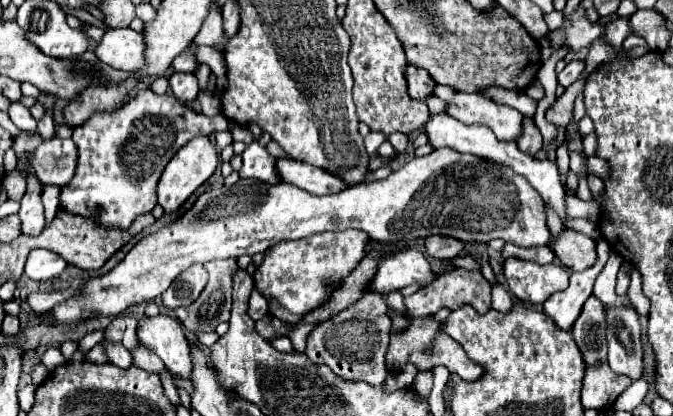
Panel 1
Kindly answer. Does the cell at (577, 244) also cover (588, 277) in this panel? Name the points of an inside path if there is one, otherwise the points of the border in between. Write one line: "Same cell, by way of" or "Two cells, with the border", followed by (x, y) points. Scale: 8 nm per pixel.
Two cells, with the border (569, 272), (586, 271), (587, 269), (593, 267), (593, 265), (597, 264), (597, 261), (599, 260), (599, 255), (596, 251), (596, 241)

